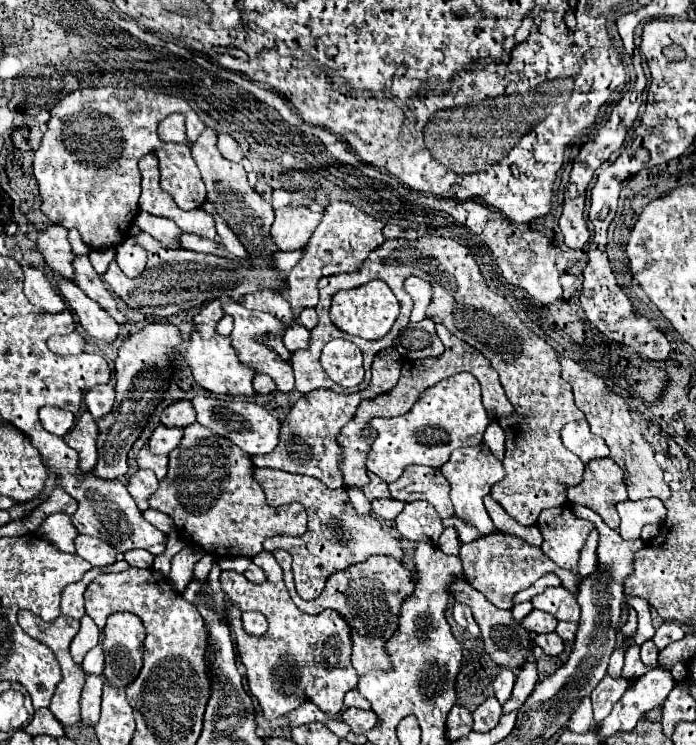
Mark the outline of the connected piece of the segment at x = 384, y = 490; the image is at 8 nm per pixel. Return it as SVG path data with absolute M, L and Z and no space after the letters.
M369 474L371 482L363 488L363 494L367 496L367 500L375 500L375 498L391 498L389 494L389 488L387 488L387 482L383 482L379 476L375 474Z

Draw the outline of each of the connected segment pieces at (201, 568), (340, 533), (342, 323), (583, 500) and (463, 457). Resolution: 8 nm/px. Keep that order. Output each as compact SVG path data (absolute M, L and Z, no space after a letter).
M205 554L197 564L195 564L195 578L197 580L205 580L207 578L207 574L209 574L209 570L213 568L213 564L215 564L215 558L213 556L209 556L209 554Z
M253 468L253 478L261 484L269 506L277 508L286 503L299 502L307 510L309 524L307 532L301 538L275 536L263 542L263 548L267 552L281 548L293 556L293 578L297 592L303 600L315 600L321 594L329 574L347 568L349 564L361 562L371 554L391 554L397 560L401 560L399 542L381 528L377 518L359 516L351 506L345 489L329 490L325 484L321 484L321 480L313 476L289 474L273 468Z
M369 280L363 286L351 290L339 290L331 296L331 310L329 310L331 322L339 330L365 340L383 338L395 324L397 316L399 316L399 302L393 296L393 292L389 292L389 286L381 280Z
M611 458L589 460L581 484L569 486L565 492L569 502L595 510L609 528L619 528L615 506L627 500L627 488L623 482L623 470Z
M481 442L481 444L471 446L471 448L453 450L447 464L441 466L441 472L451 484L451 502L455 506L455 516L459 520L475 526L481 534L493 534L495 524L493 524L493 520L489 518L489 514L487 514L487 510L483 506L483 496L489 494L491 486L505 476L505 470L503 470L501 462L493 456L489 446Z

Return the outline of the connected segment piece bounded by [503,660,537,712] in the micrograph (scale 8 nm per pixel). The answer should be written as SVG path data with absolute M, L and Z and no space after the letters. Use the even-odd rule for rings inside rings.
M529 660L527 664L523 664L521 674L517 674L517 682L513 688L511 698L503 704L503 712L515 712L517 708L521 708L521 704L527 700L527 696L533 692L537 684L537 666L533 660Z

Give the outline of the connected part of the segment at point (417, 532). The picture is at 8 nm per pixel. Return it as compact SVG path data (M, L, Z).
M409 502L405 504L403 512L395 518L397 530L401 536L413 542L431 542L437 544L443 524L439 514L429 502Z

